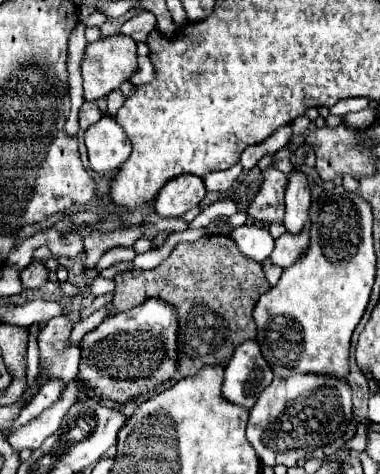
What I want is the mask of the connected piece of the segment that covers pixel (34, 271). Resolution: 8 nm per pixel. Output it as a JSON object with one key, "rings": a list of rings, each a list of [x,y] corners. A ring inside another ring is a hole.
{"rings":[[[31,262],[23,272],[21,272],[21,282],[29,290],[37,290],[47,282],[47,268],[43,262]]]}

